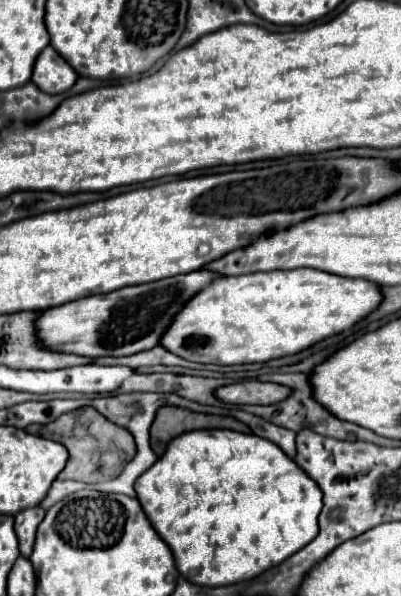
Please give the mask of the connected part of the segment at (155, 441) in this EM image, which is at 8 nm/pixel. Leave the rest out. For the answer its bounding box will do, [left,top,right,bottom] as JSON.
[150,405,250,455]

